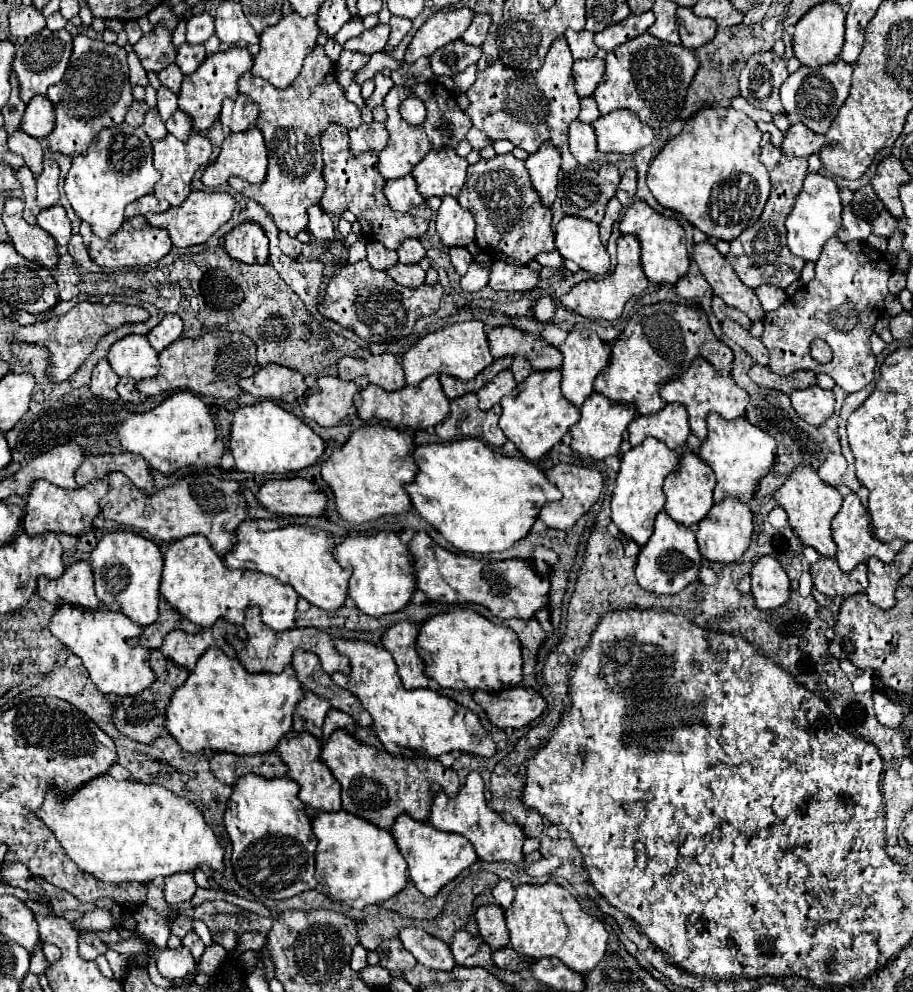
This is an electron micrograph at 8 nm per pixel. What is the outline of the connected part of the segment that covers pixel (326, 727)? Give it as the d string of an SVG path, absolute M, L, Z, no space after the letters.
M331 709L325 717L325 723L323 723L323 735L321 735L321 741L325 743L329 739L329 735L335 731L335 729L347 729L349 733L353 733L355 729L355 721L351 715L343 713L343 711L337 711L337 709Z

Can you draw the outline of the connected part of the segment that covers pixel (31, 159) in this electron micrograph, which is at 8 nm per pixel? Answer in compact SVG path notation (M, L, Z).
M17 129L15 133L11 133L7 137L7 145L9 145L9 149L13 153L17 153L17 155L21 155L25 159L25 165L35 173L35 177L41 173L43 149L41 149L41 143L37 139L23 133L23 129Z

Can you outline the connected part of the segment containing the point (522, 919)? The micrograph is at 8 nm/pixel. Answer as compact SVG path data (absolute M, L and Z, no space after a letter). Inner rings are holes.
M557 883L519 885L511 907L505 909L505 921L511 935L511 945L517 953L535 959L557 957L581 975L595 969L607 947L609 933L603 923L587 915L577 899Z

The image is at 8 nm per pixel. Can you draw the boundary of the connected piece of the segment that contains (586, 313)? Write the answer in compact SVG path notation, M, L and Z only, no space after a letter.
M621 235L619 237L619 261L617 261L615 271L611 275L607 275L607 279L593 279L593 281L577 283L567 295L561 297L561 303L567 309L577 311L583 317L615 321L617 317L621 317L625 303L633 295L639 295L641 291L645 291L647 285L649 285L649 281L647 281L643 267L641 267L641 243L639 243L639 239L635 239L633 235Z

